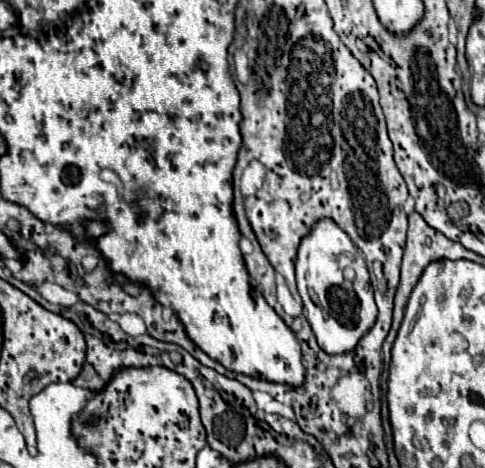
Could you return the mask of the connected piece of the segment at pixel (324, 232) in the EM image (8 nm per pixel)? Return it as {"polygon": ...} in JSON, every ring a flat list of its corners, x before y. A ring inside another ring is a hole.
{"polygon":[[322,219,314,225,310,235,302,239,296,259,296,281,304,301,304,315,318,339,318,345,328,355,342,355,356,349,360,339,376,323,376,303,368,277,364,257,358,255,350,237,330,219],[344,269,354,269,354,287,344,287]]}

